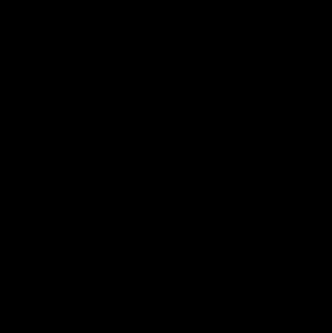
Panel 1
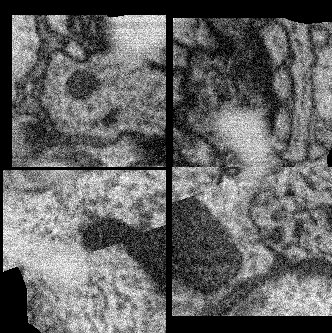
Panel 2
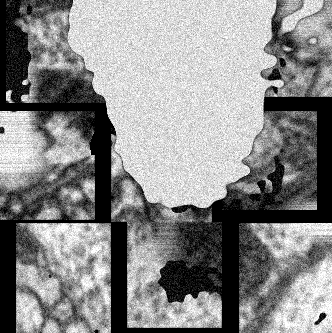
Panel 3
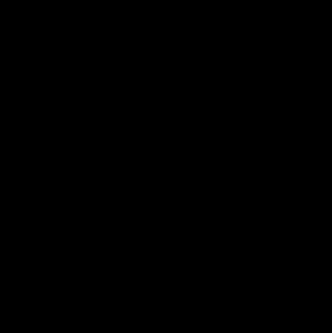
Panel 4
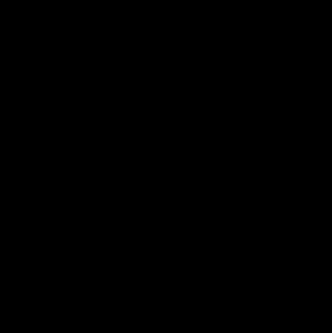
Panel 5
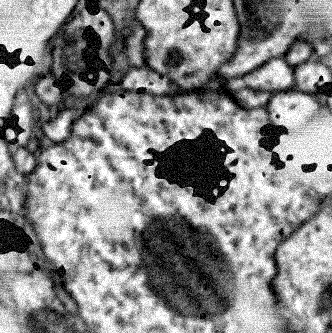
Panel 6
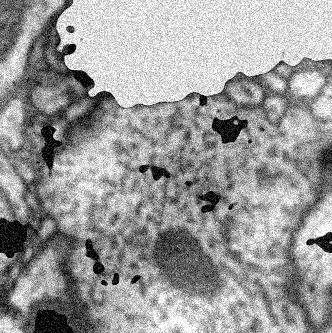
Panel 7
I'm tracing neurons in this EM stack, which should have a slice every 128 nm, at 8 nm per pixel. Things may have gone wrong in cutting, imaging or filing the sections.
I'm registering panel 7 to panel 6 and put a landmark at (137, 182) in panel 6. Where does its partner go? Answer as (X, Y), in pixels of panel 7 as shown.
(143, 184)

